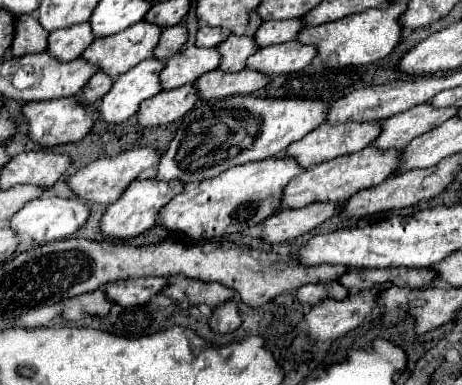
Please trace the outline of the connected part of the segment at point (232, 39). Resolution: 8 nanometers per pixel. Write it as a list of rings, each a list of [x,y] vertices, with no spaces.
[[[229,35],[223,43],[219,43],[217,51],[221,55],[217,69],[225,71],[225,73],[233,73],[233,71],[241,71],[245,67],[247,57],[257,51],[257,45],[251,37]]]

